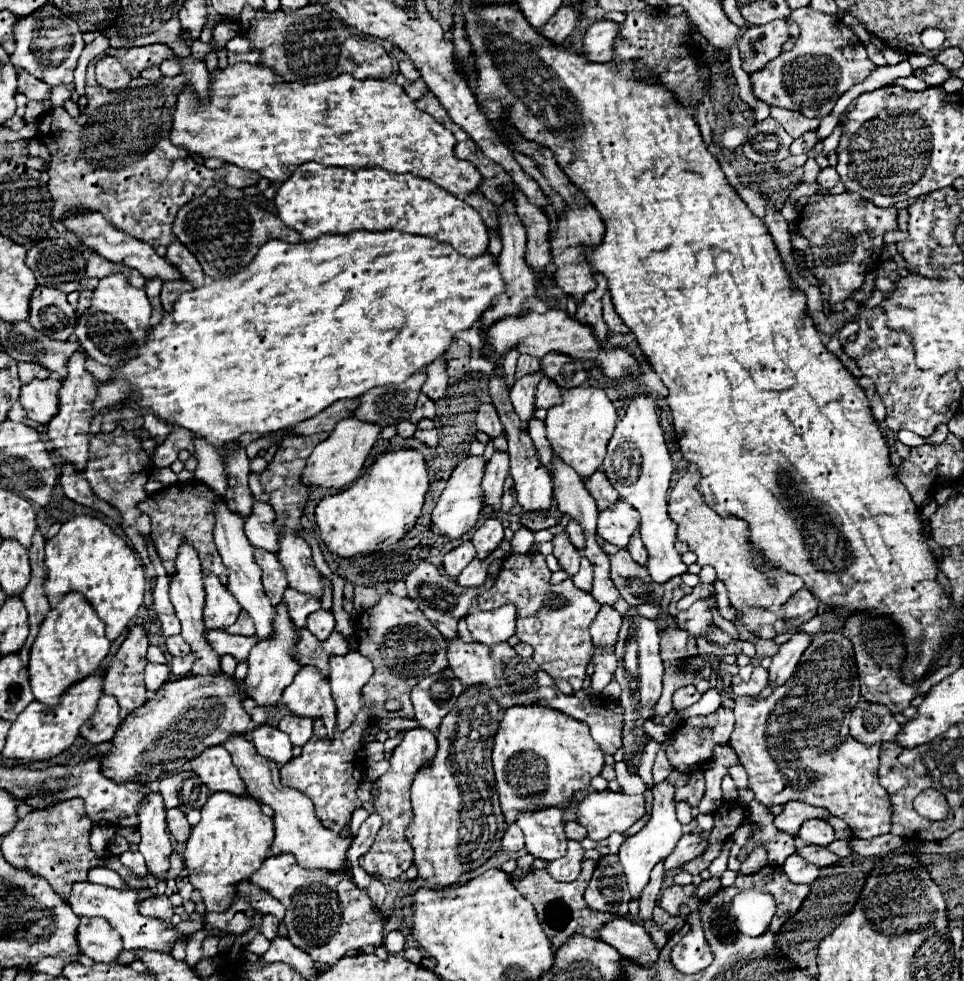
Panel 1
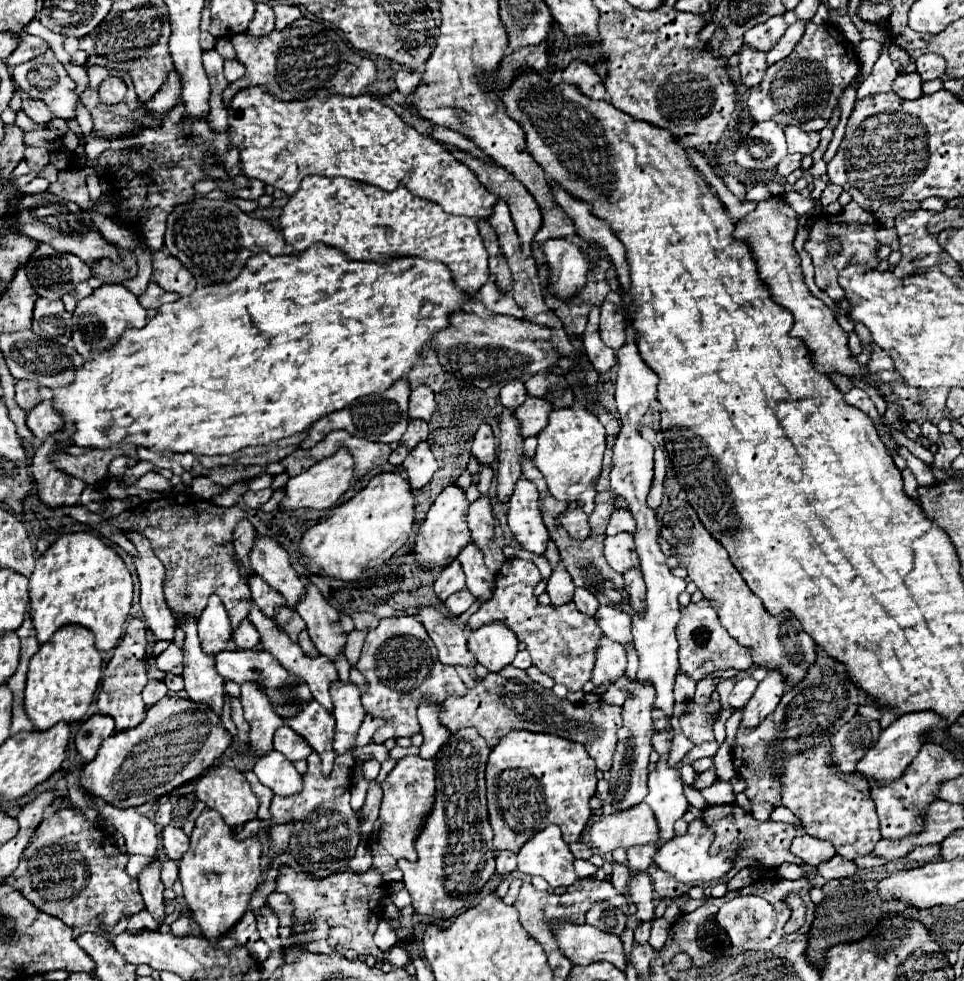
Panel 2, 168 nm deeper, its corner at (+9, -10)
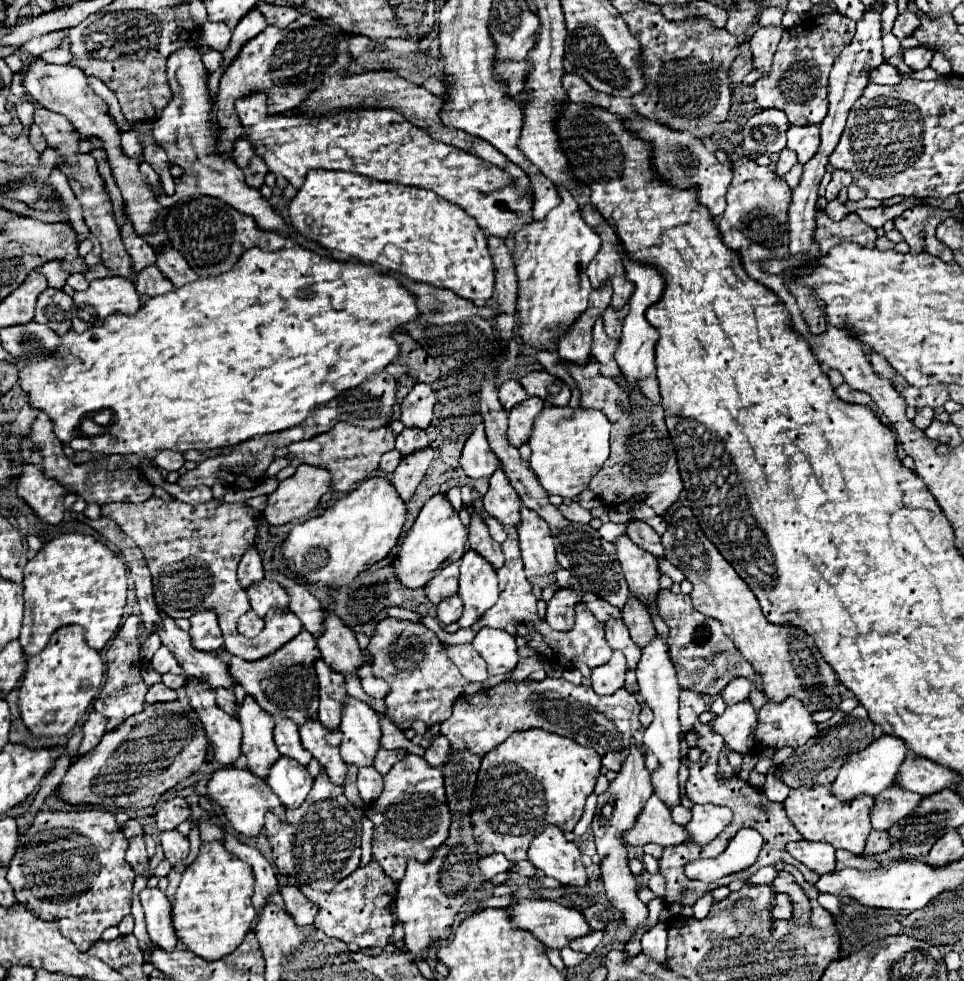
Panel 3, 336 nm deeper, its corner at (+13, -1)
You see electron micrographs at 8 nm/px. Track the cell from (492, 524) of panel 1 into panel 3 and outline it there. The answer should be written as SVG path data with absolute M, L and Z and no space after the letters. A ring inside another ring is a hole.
M470 549L460 559L458 595L464 601L464 613L458 619L460 627L470 627L498 599L496 571L488 565L488 561L484 561L484 557Z

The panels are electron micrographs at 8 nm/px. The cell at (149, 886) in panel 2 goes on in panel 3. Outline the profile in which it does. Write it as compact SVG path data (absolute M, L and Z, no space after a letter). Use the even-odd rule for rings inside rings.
M158 887L142 889L140 901L144 907L150 939L158 947L172 951L176 947L176 931L172 925L172 903Z

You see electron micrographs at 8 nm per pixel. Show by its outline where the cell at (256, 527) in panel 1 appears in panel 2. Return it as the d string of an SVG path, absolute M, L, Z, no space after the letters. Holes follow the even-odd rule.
M256 538L250 552L250 562L256 574L286 598L288 608L296 610L296 604L306 592L302 580L290 566L288 552L284 552L272 538Z

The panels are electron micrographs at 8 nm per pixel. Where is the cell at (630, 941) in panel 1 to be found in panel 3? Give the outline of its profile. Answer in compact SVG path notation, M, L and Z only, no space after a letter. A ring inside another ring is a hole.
M522 899L522 901L512 901L508 907L514 925L518 929L526 929L530 933L534 933L546 947L550 949L564 949L570 947L570 941L578 939L578 937L586 937L590 933L590 925L586 923L582 911L572 909L572 907L564 907L558 901L546 901L546 899Z

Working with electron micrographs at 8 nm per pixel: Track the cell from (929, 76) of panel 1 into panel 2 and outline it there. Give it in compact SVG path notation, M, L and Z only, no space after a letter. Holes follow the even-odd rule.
M898 74L892 82L892 92L906 100L916 100L922 96L922 78L914 74Z

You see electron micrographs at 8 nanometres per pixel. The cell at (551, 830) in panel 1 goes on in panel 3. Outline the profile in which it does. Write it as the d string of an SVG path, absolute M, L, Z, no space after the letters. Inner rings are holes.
M548 825L544 833L532 839L532 845L528 847L528 861L562 885L584 887L588 883L578 845L568 841L556 825Z

